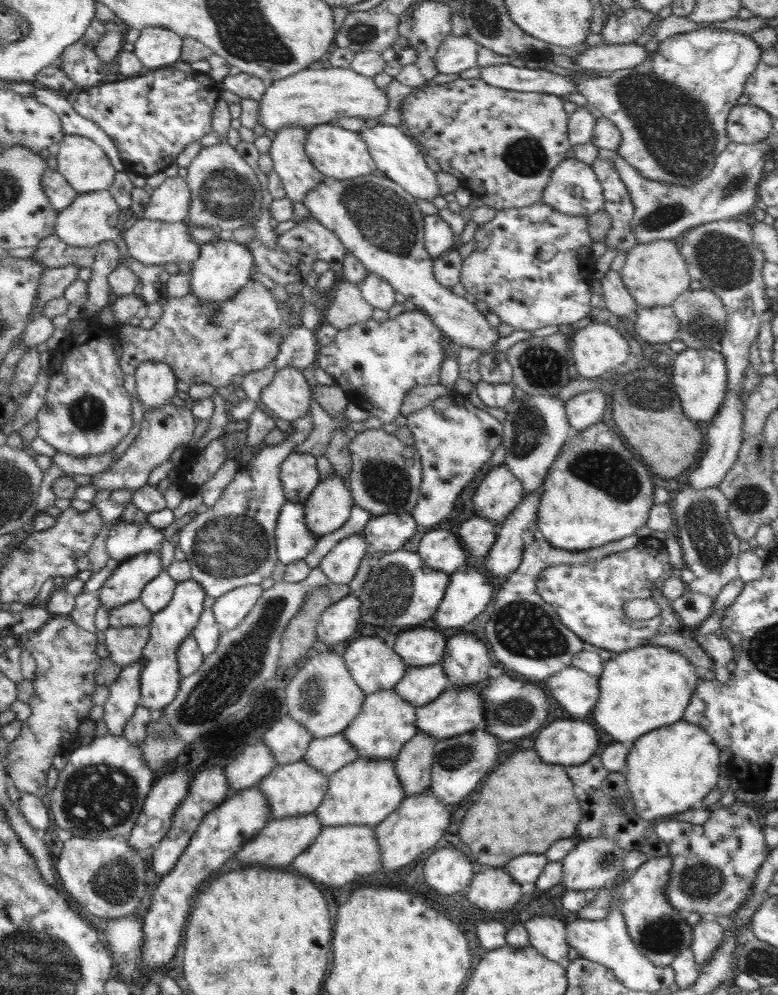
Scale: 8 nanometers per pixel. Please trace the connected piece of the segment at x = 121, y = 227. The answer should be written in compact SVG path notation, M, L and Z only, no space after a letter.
M100 190L88 193L79 193L74 202L59 210L55 224L55 234L61 238L67 246L78 246L77 248L92 249L96 248L101 242L116 241L118 250L120 250L120 259L124 262L130 255L127 246L122 239L122 233L128 228L124 221L126 211L114 201L108 190Z

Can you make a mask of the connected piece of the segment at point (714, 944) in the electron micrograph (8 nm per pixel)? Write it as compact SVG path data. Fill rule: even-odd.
M712 918L701 919L693 926L693 942L691 952L695 957L697 967L701 968L709 962L723 938L723 928Z

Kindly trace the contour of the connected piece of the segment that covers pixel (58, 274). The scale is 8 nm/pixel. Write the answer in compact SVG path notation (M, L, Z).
M66 265L58 268L49 268L42 277L38 286L38 298L36 308L32 313L43 314L44 305L53 298L62 297L69 284L78 279L80 266Z

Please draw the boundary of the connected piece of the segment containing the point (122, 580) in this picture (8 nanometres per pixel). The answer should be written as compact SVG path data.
M148 552L119 563L96 592L100 606L110 613L116 606L139 600L144 586L165 570L160 555L158 552Z

